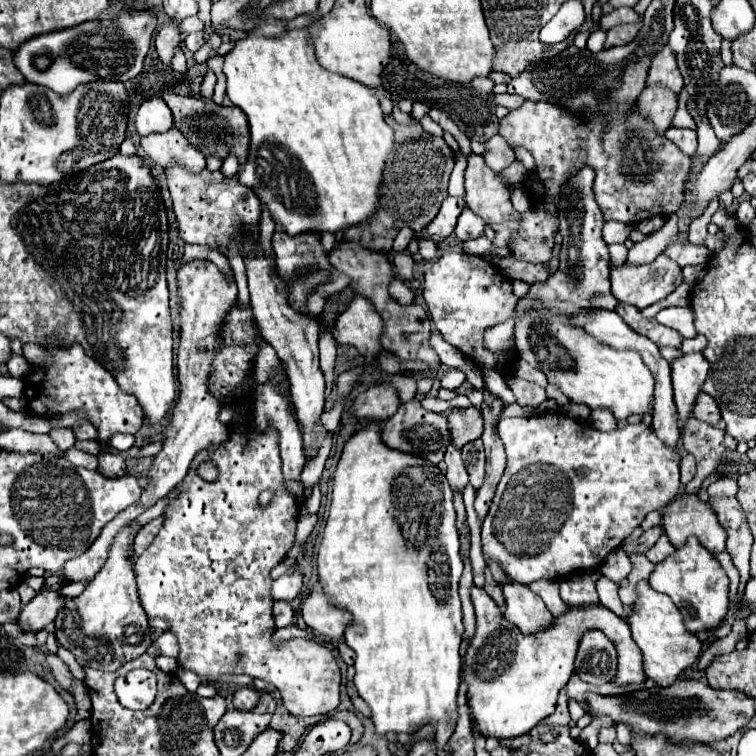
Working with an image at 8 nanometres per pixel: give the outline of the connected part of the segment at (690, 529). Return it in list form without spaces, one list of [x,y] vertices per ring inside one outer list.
[[[681,494],[673,498],[663,510],[663,528],[675,548],[681,548],[689,536],[697,536],[699,542],[711,552],[725,550],[725,530],[717,520],[711,506],[699,500],[697,494]]]

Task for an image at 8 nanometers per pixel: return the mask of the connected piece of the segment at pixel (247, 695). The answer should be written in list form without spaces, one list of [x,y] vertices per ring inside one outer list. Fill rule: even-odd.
[[[241,686],[233,694],[235,710],[253,710],[259,704],[259,692],[253,686]]]

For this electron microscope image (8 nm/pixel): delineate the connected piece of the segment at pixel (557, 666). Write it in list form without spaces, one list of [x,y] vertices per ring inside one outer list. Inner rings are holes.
[[[473,586],[471,598],[477,614],[477,632],[465,654],[465,680],[469,684],[469,708],[475,726],[483,736],[497,740],[517,738],[553,714],[557,696],[567,684],[581,636],[587,630],[601,630],[617,648],[619,668],[615,682],[641,684],[647,676],[643,670],[643,654],[631,638],[627,620],[619,618],[601,604],[585,608],[567,608],[565,614],[553,618],[547,630],[539,634],[523,634],[515,624],[507,622],[497,602],[483,590]]]

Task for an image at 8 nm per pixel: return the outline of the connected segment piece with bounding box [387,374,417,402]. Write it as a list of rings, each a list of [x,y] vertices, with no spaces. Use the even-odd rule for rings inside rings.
[[[393,376],[391,380],[387,380],[391,386],[395,386],[399,390],[399,396],[403,398],[403,402],[413,400],[417,394],[417,380],[409,378],[409,376]]]

